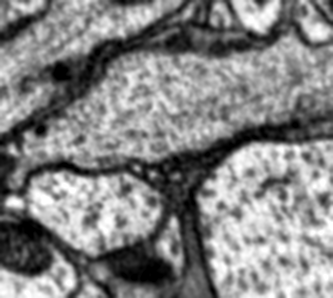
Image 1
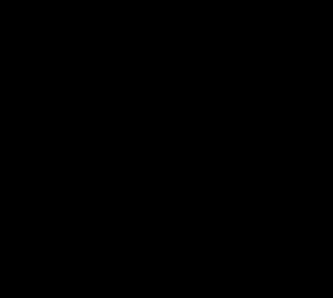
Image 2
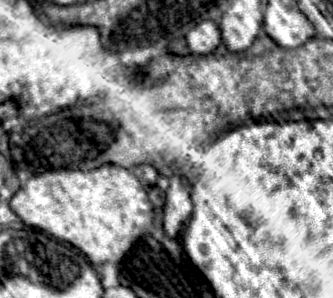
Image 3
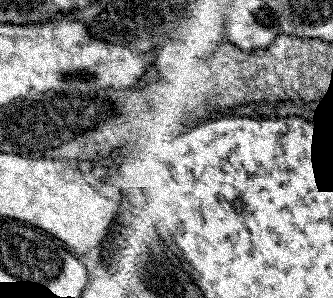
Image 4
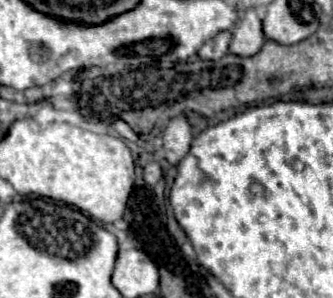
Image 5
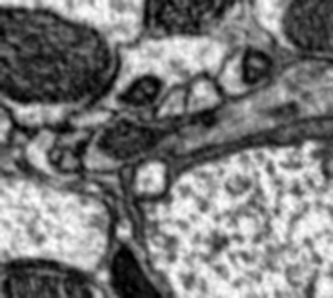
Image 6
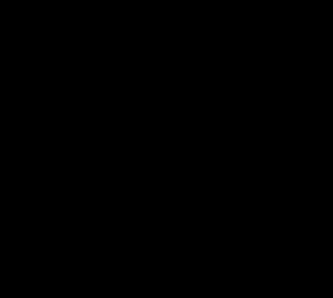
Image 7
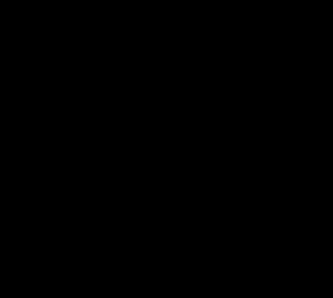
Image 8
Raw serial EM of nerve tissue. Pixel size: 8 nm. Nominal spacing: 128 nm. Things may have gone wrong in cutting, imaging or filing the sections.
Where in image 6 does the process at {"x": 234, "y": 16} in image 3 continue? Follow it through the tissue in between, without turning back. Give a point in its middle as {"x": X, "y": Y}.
{"x": 204, "y": 97}

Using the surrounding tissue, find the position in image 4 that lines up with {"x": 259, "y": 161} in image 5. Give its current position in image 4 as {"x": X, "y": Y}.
{"x": 212, "y": 174}

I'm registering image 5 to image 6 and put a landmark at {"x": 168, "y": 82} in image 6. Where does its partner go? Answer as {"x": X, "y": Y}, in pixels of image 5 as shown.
{"x": 205, "y": 33}

